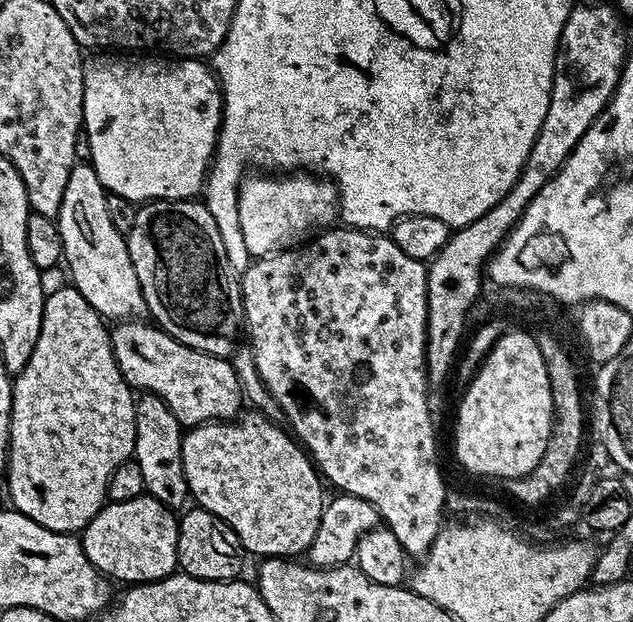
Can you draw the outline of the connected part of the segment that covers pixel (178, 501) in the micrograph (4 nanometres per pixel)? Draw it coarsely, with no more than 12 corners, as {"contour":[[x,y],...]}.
{"contour":[[162,398],[137,399],[134,458],[147,495],[190,500],[185,429]]}

